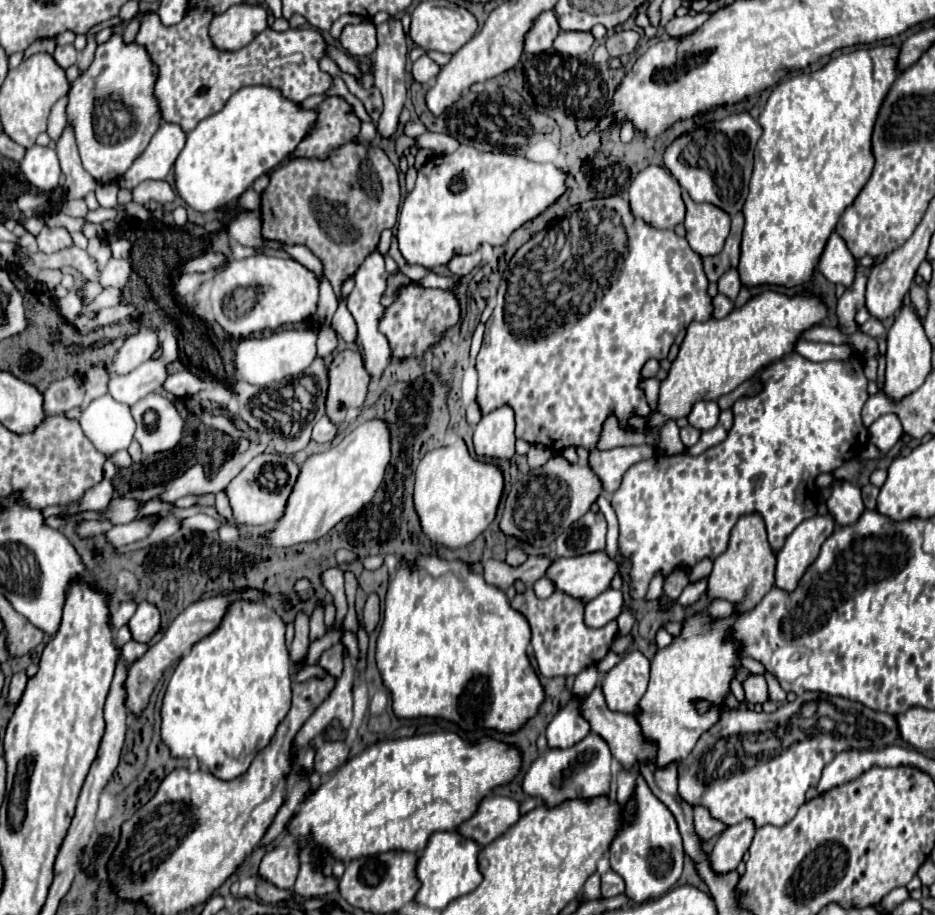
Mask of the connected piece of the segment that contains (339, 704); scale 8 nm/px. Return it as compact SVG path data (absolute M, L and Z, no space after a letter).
M344 650L344 674L338 678L336 688L328 696L328 700L308 718L308 722L302 726L302 730L296 736L294 750L300 752L308 742L326 730L326 726L338 718L344 728L352 722L352 684L354 684L354 662Z

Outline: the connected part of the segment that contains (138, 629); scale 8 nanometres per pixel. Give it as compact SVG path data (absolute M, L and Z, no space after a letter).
M140 602L128 626L136 642L150 642L160 630L160 610L150 602Z

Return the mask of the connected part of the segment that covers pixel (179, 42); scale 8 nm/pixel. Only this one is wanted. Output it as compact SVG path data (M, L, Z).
M196 4L180 24L164 26L156 12L144 14L136 42L146 46L150 58L160 68L156 96L160 100L164 122L174 122L186 132L192 132L200 120L218 112L224 102L244 86L266 84L278 88L286 98L302 102L312 94L322 94L330 88L330 74L318 68L318 60L326 54L326 42L318 30L286 30L274 32L266 28L248 46L228 52L218 50L208 36L210 12L204 4Z

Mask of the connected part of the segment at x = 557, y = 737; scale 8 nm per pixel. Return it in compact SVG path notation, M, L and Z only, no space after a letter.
M568 702L548 724L546 738L548 748L570 748L578 744L590 732L588 722L580 716L578 704Z

